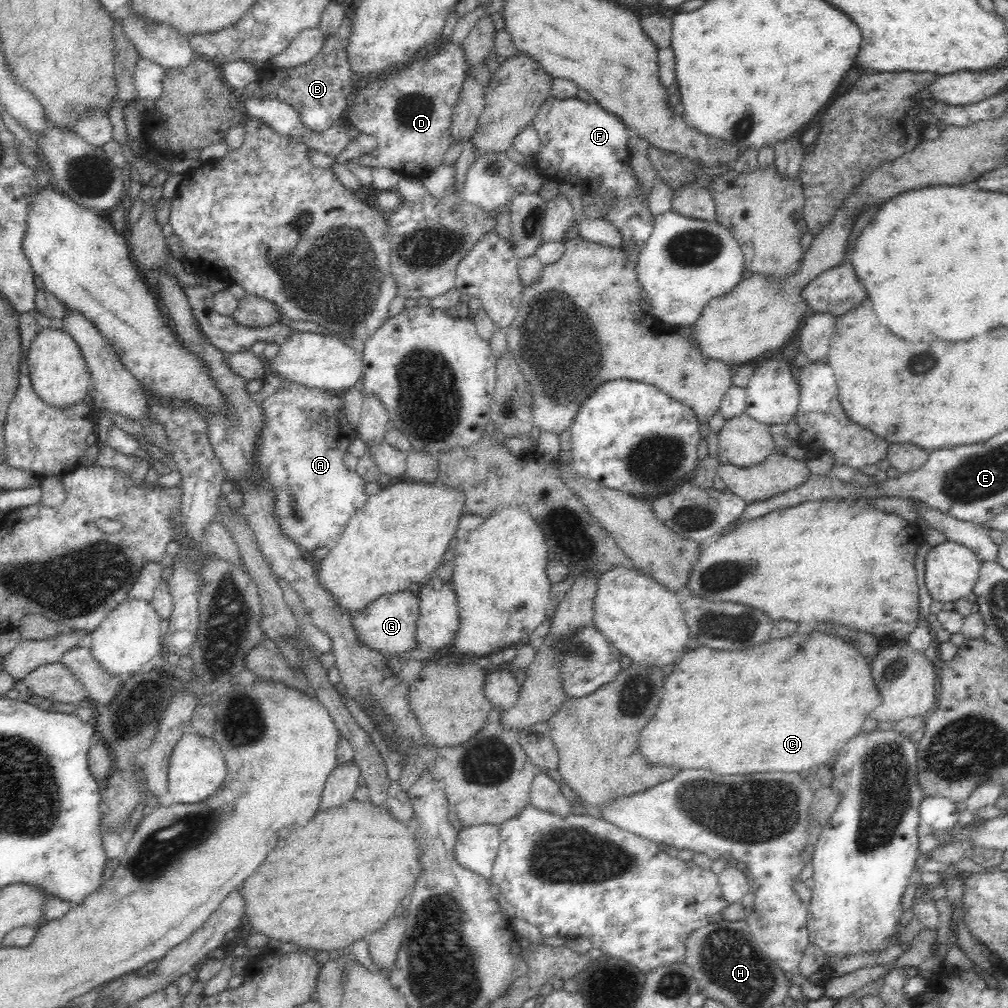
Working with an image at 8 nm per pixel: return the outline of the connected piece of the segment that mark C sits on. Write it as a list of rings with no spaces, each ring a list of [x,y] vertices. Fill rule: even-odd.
[[[796,632],[790,638],[776,639],[764,646],[758,646],[752,654],[746,658],[746,650],[726,651],[710,650],[710,647],[700,645],[693,650],[686,650],[681,656],[682,660],[676,664],[676,668],[670,672],[666,684],[664,684],[664,696],[658,706],[658,712],[654,718],[639,732],[638,751],[647,760],[647,764],[654,766],[678,766],[682,770],[686,768],[702,768],[710,770],[720,776],[728,774],[754,774],[754,772],[790,772],[802,773],[812,766],[824,766],[828,764],[840,748],[861,732],[861,727],[869,725],[869,712],[873,711],[882,702],[878,695],[872,675],[870,675],[870,662],[866,661],[858,649],[838,635],[828,635],[820,632],[812,632],[808,636]]]

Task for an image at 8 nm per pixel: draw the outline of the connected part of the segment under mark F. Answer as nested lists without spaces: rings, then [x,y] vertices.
[[[548,97],[532,123],[540,139],[535,168],[543,178],[560,183],[572,176],[581,184],[599,179],[592,197],[604,207],[600,219],[612,224],[620,233],[620,250],[628,254],[635,249],[640,254],[653,233],[655,215],[650,211],[648,200],[642,198],[638,179],[630,167],[628,139],[631,131],[615,114],[605,111],[596,101],[585,102],[575,97],[566,100]]]

